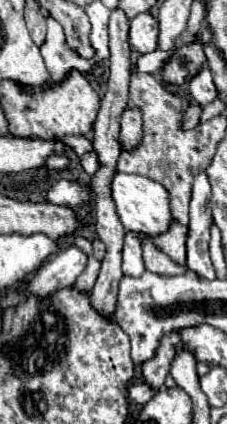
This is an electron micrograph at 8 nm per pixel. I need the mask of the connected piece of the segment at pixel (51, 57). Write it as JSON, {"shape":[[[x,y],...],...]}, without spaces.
{"shape":[[[47,17],[47,41],[41,47],[41,55],[49,69],[51,83],[65,81],[71,71],[81,71],[83,75],[87,75],[87,71],[95,65],[93,59],[81,59],[79,55],[71,55],[71,49],[65,43],[63,27],[59,27],[59,23],[55,23],[51,17]]]}

